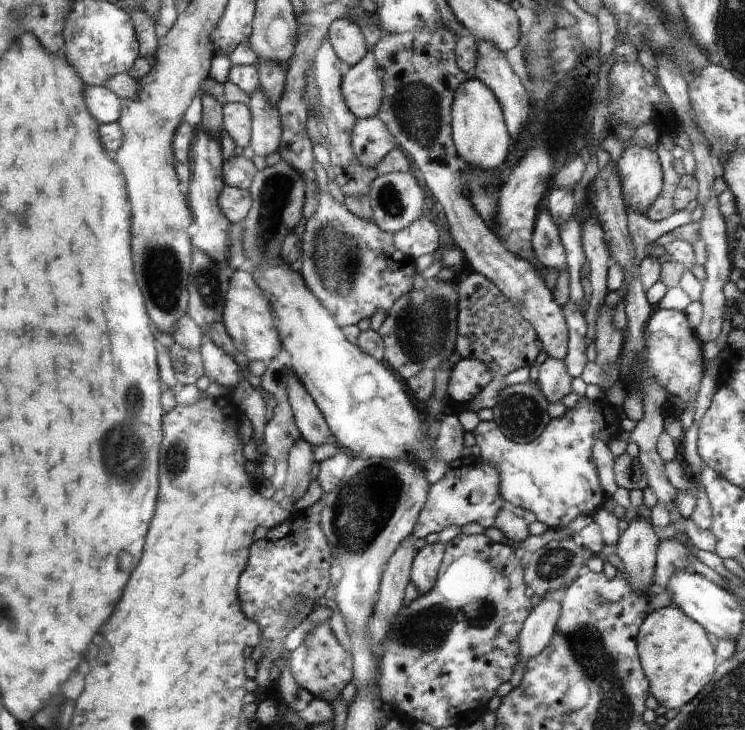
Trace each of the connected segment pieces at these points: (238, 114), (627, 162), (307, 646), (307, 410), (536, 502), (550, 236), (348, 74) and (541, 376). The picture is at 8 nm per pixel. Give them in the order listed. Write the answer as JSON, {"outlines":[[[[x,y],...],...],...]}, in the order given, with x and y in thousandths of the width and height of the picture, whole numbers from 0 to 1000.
{"outlines":[[[[326,141],[299,144],[299,178],[317,196],[329,204],[337,192],[337,155]]],[[[858,199],[848,200],[838,207],[827,227],[840,293],[856,290],[864,296],[890,260],[890,234],[882,208]]],[[[443,847],[411,871],[399,889],[384,897],[395,932],[423,956],[448,962],[474,933],[474,899],[454,878],[442,855]]],[[[395,510],[388,512],[387,548],[393,562],[397,584],[403,590],[404,600],[415,605],[420,612],[438,607],[440,600],[440,581],[427,562],[421,547],[404,526]]],[[[779,544],[768,560],[760,560],[753,573],[740,574],[733,588],[711,607],[690,607],[677,592],[671,589],[663,575],[656,578],[644,577],[634,592],[639,601],[639,610],[646,616],[646,623],[654,633],[658,633],[671,649],[672,663],[670,667],[672,679],[679,685],[681,692],[690,692],[717,703],[719,712],[733,718],[736,723],[762,723],[762,718],[779,707],[788,704],[800,696],[805,699],[813,686],[813,675],[804,660],[804,649],[797,627],[795,627],[795,611],[800,603],[811,607],[835,600],[844,605],[846,595],[835,588],[835,575],[839,568],[836,558],[827,558],[819,553],[812,545],[801,551],[792,551],[792,545]]],[[[734,282],[722,290],[714,334],[717,349],[733,370],[744,367],[752,378],[761,373],[760,342],[754,336],[745,300],[737,293]]],[[[499,68],[477,90],[463,93],[458,108],[458,126],[467,149],[478,163],[502,160],[517,134],[511,96]]],[[[737,490],[722,504],[722,522],[728,541],[736,552],[752,549],[766,538],[766,522],[754,493]]]]}

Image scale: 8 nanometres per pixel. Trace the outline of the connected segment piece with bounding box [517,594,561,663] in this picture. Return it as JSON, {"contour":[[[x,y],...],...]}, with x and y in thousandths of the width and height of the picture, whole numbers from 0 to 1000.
{"contour":[[[737,815],[723,822],[722,832],[710,842],[703,853],[695,877],[695,903],[709,908],[717,903],[736,882],[746,867],[746,852],[750,842],[749,815]]]}

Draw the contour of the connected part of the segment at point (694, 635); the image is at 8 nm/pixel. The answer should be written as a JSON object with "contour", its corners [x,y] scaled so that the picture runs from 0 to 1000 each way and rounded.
{"contour":[[[906,830],[868,841],[862,852],[860,873],[856,874],[862,914],[867,930],[872,932],[872,949],[897,973],[914,971],[930,960],[962,922],[962,896],[958,896],[945,863]]]}

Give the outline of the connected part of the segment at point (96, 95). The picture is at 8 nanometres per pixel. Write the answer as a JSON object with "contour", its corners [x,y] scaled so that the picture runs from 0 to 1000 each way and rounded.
{"contour":[[[118,118],[119,148],[134,168],[161,167],[166,155],[165,138],[146,119]]]}

